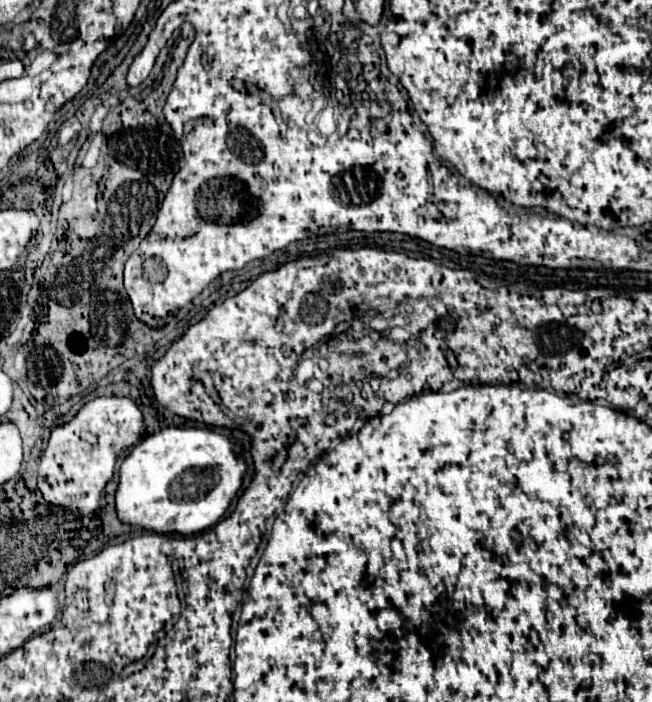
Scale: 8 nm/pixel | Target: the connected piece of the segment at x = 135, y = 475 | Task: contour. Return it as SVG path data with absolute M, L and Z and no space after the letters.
M165 428L145 438L129 452L119 468L119 486L115 492L117 518L123 524L139 526L155 534L191 536L215 526L241 488L247 466L239 456L239 448L237 440L221 436L211 428Z

